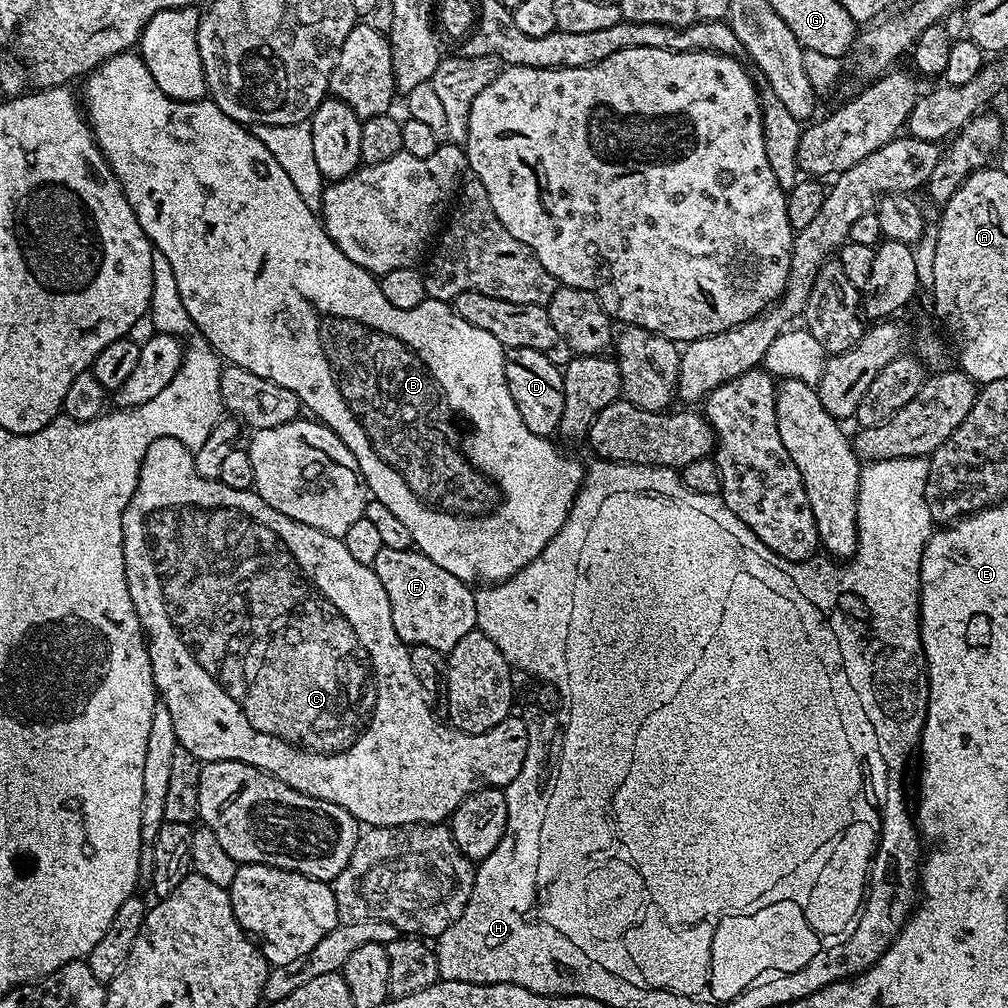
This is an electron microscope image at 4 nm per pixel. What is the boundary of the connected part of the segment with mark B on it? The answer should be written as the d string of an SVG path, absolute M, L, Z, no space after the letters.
M135 51L119 52L117 56L112 56L108 60L102 61L99 68L95 69L83 81L83 84L84 96L82 92L82 108L86 113L86 119L92 130L92 139L96 141L96 145L100 148L100 153L106 158L108 165L111 166L112 173L115 174L116 180L122 186L122 190L126 194L126 198L130 202L130 206L134 210L134 214L138 218L142 230L148 235L148 241L152 243L153 249L166 254L166 262L170 262L170 270L174 270L174 282L178 282L178 298L182 298L182 306L186 306L186 314L190 314L190 318L196 324L196 328L200 331L201 336L216 351L221 361L242 366L242 370L250 370L250 374L258 374L258 378L266 378L278 386L286 386L286 390L293 392L300 399L301 405L307 411L309 408L313 412L309 413L319 423L326 425L348 447L350 454L354 454L354 458L360 467L360 475L363 476L369 493L375 499L380 500L382 506L386 506L386 510L390 510L390 514L394 514L394 518L398 518L398 522L402 522L402 526L406 526L406 530L410 530L413 545L419 551L423 552L424 555L428 556L430 562L438 562L438 566L442 566L442 570L450 570L450 574L454 574L454 578L465 582L484 580L480 582L491 586L499 584L502 580L509 580L515 572L522 570L534 558L538 558L538 554L556 537L558 530L562 530L566 518L572 513L572 504L578 495L578 472L576 476L575 462L567 460L552 445L553 441L549 437L530 434L530 430L526 430L526 422L522 422L522 414L518 414L518 406L514 406L514 398L510 398L510 390L508 389L506 374L504 373L504 353L506 349L503 344L498 342L498 338L494 338L494 334L486 334L486 330L478 330L478 326L470 326L470 322L466 322L466 318L462 318L457 312L452 311L451 307L442 300L429 300L425 298L423 302L410 310L402 310L398 306L390 306L390 302L386 302L386 294L382 294L379 279L373 273L367 272L362 266L350 262L350 258L346 258L346 254L342 254L342 250L338 250L336 243L328 237L328 232L324 229L321 217L313 209L306 206L302 194L298 194L298 190L294 190L294 182L290 182L290 178L286 175L286 170L282 170L282 166L278 166L278 162L274 162L274 154L270 154L270 150L266 150L266 146L262 146L262 142L258 142L258 138L254 138L251 130L236 120L231 120L211 98L194 101L176 101L174 98L168 97L158 88L158 83L151 77L150 70L147 69L147 66Z

